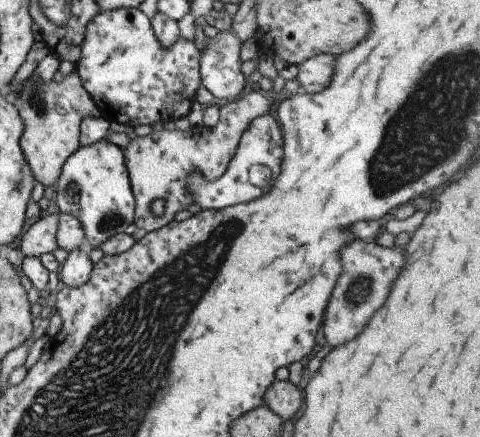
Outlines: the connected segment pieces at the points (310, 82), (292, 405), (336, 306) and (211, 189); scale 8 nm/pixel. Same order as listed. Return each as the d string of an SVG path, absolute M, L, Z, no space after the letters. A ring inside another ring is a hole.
M330 54L308 58L308 60L304 60L302 64L298 65L299 72L294 79L302 84L302 88L308 94L322 92L332 78L332 72L334 72L332 64L334 62L336 62L336 56L330 56Z
M276 380L272 386L268 386L264 402L280 418L288 420L288 418L292 418L300 410L300 406L302 406L302 394L300 394L300 390L292 382L280 382L280 380Z
M352 240L340 254L342 258L342 276L338 278L334 292L330 296L330 304L326 306L326 320L324 320L324 334L330 346L340 346L348 340L352 340L364 324L370 320L370 316L384 304L392 282L396 280L402 264L404 264L404 252L396 246L392 248L378 248L374 242L364 240Z
M264 115L255 118L248 128L245 128L244 134L240 137L240 142L232 156L232 160L228 162L224 174L214 183L206 183L204 176L198 170L188 172L186 178L186 194L188 199L194 200L194 204L198 204L202 211L214 210L214 208L224 208L240 204L240 202L248 202L248 200L258 200L260 196L264 196L264 188L270 186L272 178L276 178L280 174L280 160L284 156L284 148L282 148L282 132L278 122L271 115ZM254 166L260 166L260 182L250 182L250 170Z

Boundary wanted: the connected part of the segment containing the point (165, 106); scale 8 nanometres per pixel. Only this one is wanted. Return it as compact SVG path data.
M118 8L96 14L84 30L77 73L82 86L108 122L135 128L184 118L201 83L201 52L194 41L178 37L170 48L160 48L151 20L139 8Z

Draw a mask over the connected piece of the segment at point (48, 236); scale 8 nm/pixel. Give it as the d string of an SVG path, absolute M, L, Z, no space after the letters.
M48 214L34 222L22 236L21 250L24 258L40 258L43 254L52 253L58 248L56 230L58 214Z

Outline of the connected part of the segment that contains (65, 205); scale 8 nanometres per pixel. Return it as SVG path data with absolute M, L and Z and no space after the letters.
M106 139L92 146L79 146L64 163L56 182L56 204L60 211L74 215L84 230L89 248L100 246L107 238L126 232L134 222L136 199L126 166L124 151Z

